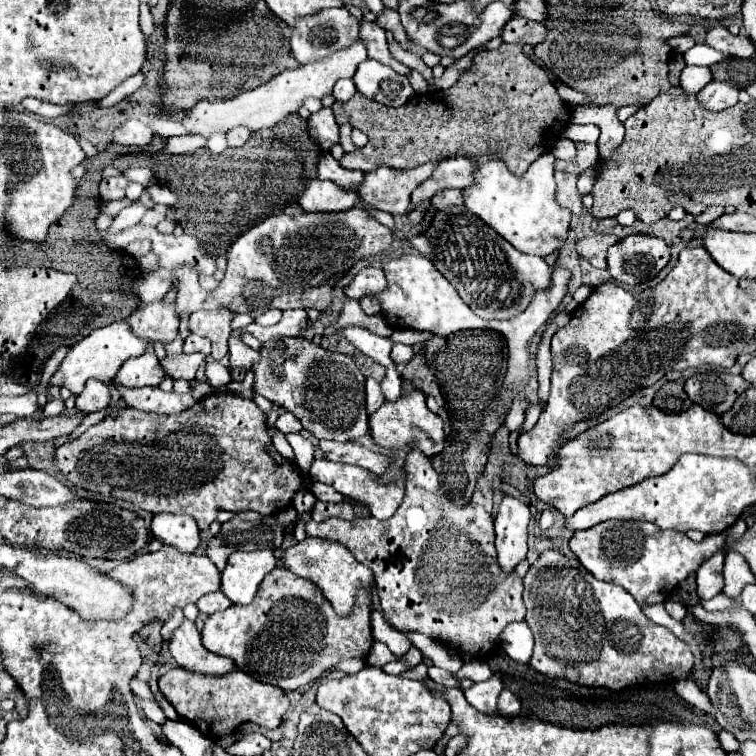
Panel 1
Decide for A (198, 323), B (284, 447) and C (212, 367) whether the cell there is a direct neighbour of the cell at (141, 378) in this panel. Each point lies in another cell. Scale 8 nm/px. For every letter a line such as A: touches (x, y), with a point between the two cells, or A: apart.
A: apart
B: apart
C: apart

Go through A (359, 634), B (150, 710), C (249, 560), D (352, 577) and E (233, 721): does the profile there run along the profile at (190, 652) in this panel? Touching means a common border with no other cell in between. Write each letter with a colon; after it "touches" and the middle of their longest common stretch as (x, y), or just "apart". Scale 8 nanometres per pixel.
A: touches (217, 654)
B: apart
C: apart
D: apart
E: touches (205, 673)

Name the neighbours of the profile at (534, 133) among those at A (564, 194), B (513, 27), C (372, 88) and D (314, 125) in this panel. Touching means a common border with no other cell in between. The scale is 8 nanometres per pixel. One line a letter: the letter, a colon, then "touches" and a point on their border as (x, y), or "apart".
A: apart
B: touches (513, 43)
C: touches (381, 103)
D: touches (335, 117)

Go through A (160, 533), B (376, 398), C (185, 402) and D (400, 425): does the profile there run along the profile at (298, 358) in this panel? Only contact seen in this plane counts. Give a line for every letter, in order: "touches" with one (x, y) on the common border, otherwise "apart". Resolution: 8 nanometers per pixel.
A: apart
B: touches (364, 398)
C: apart
D: touches (368, 424)

